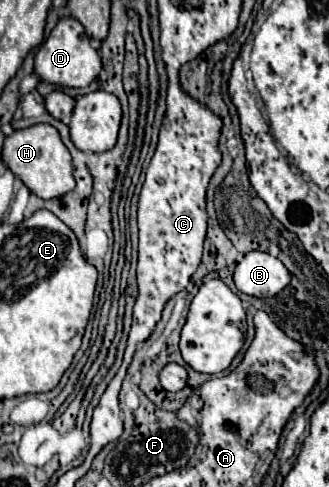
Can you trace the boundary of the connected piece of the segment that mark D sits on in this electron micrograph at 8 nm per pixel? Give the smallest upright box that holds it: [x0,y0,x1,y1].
[34,18,102,88]

